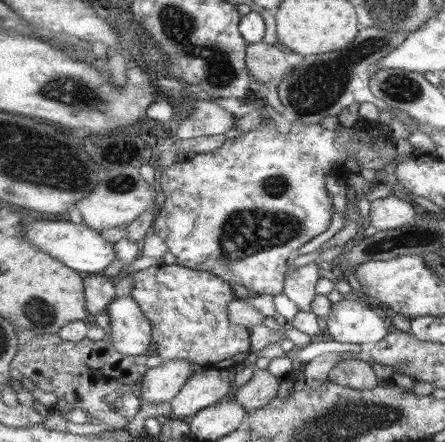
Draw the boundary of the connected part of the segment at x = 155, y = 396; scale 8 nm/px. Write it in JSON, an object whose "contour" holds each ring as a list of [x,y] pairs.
{"contour":[[[172,360],[150,369],[136,387],[143,404],[169,405],[192,377],[192,362]]]}

